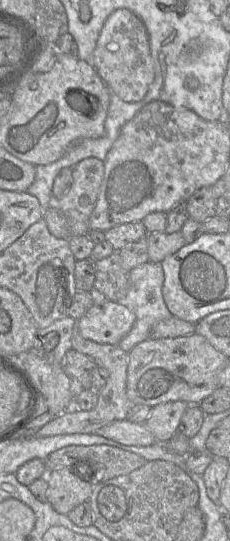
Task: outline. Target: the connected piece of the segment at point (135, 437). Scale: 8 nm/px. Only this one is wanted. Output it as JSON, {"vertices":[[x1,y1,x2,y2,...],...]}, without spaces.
{"vertices":[[117,420,97,430,96,434,124,445,150,446,156,443,145,423]]}

